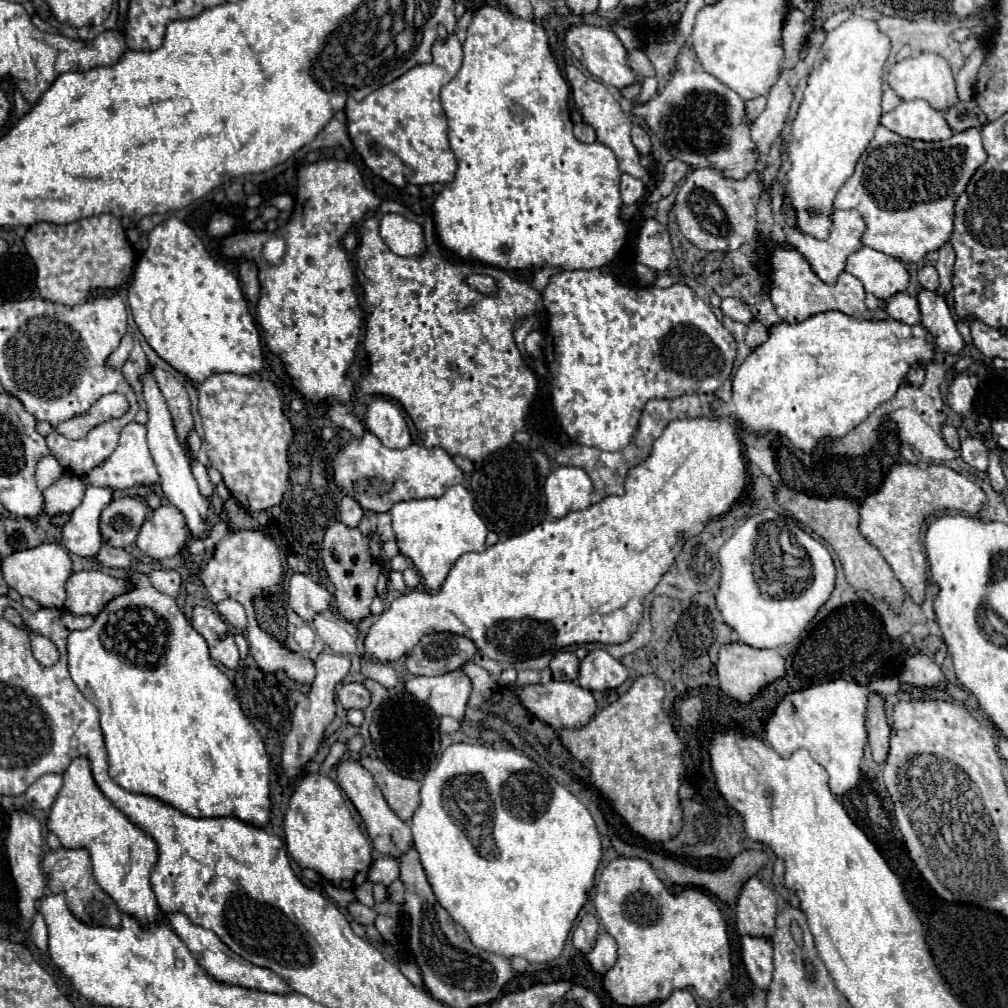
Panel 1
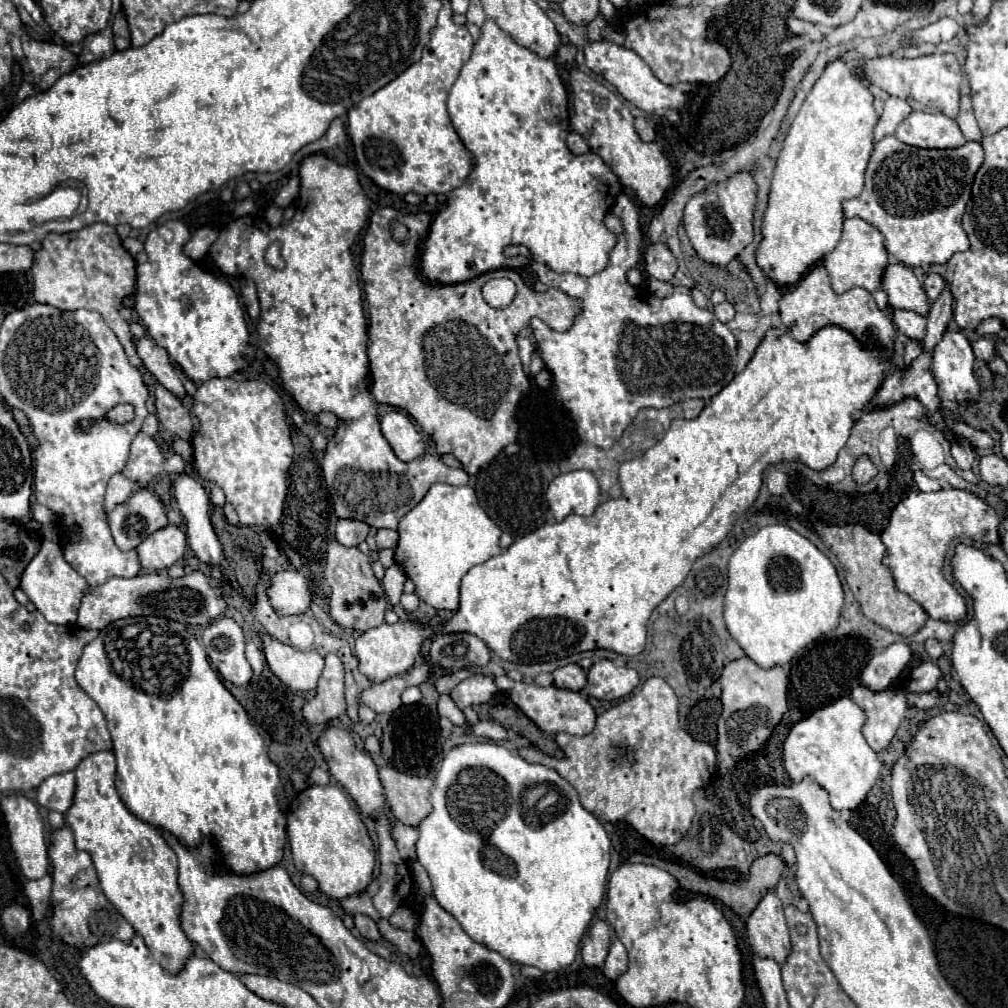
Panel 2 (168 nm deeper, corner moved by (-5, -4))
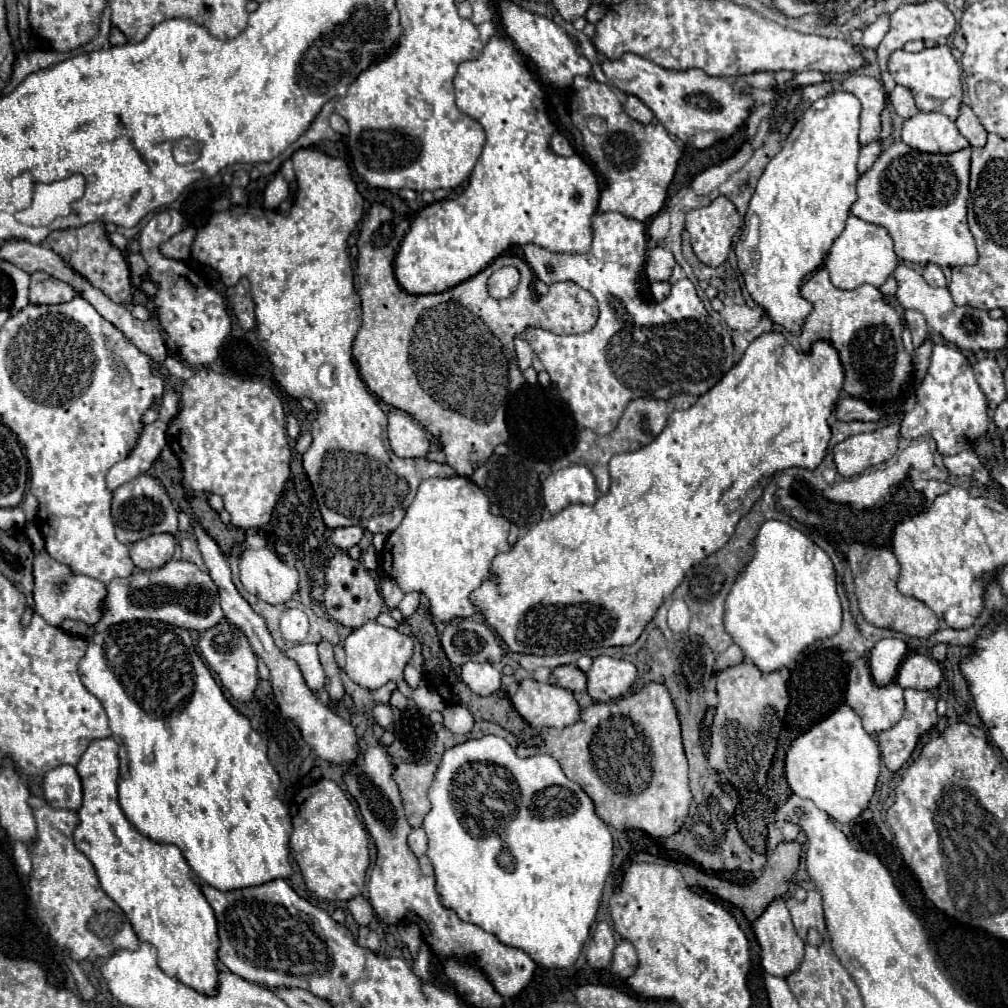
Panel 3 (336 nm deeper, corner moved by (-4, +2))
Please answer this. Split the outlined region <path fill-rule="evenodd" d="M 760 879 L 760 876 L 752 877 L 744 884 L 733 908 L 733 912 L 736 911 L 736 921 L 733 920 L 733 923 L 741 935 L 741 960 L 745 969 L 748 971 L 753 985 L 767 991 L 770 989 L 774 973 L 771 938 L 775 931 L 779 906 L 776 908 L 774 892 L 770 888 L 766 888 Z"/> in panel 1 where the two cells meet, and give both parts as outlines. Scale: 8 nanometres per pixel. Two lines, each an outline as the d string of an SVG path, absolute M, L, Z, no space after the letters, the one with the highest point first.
M760 876L752 877L744 884L733 908L736 911L733 923L741 936L771 939L779 906L776 908L774 892L760 879Z
M741 936L741 957L755 987L770 989L774 973L771 939Z

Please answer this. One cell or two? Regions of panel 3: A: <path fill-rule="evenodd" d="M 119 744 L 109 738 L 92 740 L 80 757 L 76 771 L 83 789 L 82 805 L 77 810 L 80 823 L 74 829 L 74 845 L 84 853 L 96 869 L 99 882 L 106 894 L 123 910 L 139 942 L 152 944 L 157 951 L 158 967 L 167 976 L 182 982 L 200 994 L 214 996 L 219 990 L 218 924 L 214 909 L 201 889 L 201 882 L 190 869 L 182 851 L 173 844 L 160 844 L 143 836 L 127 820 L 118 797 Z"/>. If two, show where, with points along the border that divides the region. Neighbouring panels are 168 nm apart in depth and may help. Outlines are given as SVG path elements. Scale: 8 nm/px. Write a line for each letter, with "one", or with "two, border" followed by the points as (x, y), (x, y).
A: one

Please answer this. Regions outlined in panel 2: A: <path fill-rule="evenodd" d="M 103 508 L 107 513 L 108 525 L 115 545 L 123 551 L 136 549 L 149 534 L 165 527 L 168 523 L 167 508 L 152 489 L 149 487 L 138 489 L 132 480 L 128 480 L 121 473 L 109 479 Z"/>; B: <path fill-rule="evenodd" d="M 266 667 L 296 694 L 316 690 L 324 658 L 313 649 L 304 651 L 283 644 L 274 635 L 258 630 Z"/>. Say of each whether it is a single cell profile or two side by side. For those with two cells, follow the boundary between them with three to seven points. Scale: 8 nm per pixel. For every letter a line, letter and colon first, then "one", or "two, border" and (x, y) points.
A: two, border (137, 488), (129, 497), (107, 513)
B: one

